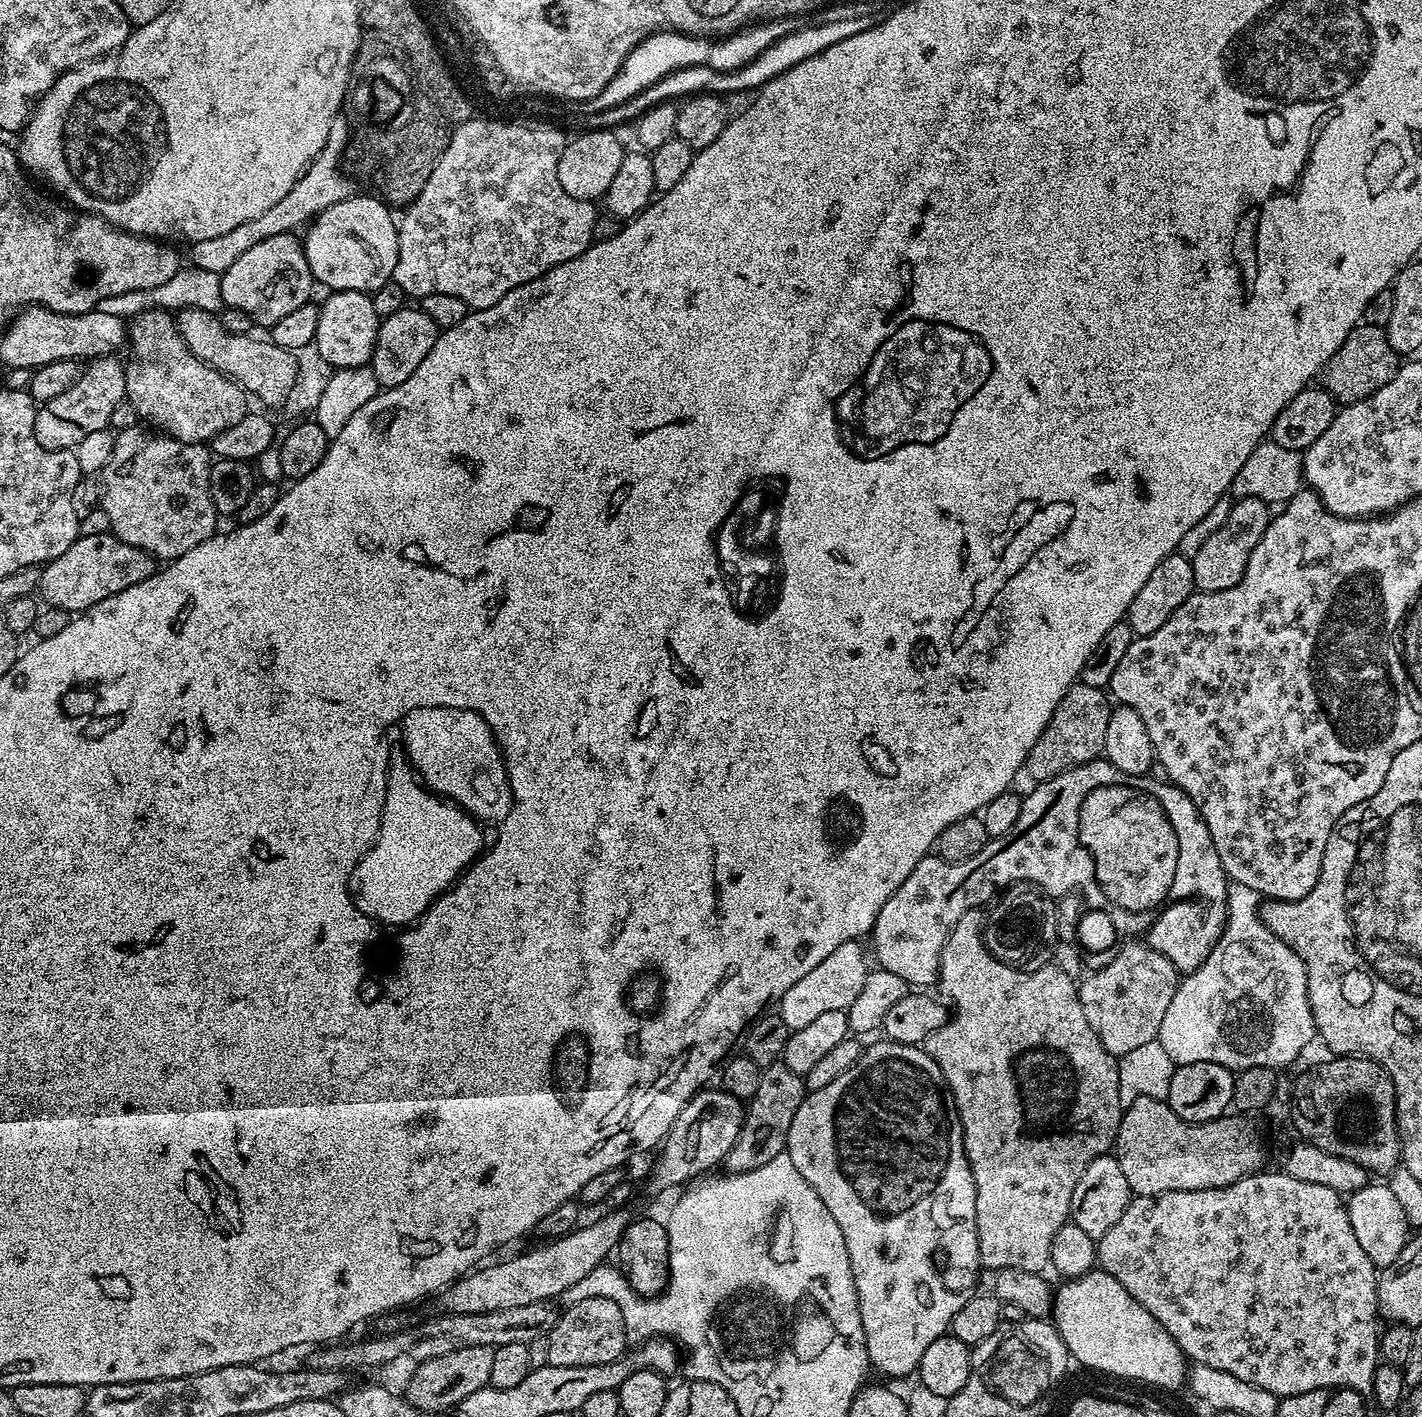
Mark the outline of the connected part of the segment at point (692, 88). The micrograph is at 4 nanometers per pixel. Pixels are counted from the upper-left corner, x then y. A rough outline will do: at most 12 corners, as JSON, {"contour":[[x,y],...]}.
{"contour":[[873,14],[808,27],[741,68],[679,68],[610,110],[590,132],[631,125],[656,104],[755,93],[778,74],[874,30]]}

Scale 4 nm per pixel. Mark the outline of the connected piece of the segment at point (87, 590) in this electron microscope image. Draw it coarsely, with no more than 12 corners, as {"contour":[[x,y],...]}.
{"contour":[[111,531],[40,568],[43,603],[79,614],[158,571]]}

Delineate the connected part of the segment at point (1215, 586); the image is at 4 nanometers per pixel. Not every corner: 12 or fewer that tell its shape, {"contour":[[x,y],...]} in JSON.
{"contour":[[1233,503],[1191,559],[1197,592],[1238,586],[1270,504]]}

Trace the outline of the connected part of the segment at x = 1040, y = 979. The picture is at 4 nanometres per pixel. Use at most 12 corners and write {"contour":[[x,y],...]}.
{"contour":[[942,946],[922,1047],[958,1110],[981,1265],[1043,1273],[1113,1151],[1120,1062],[1077,981]]}

